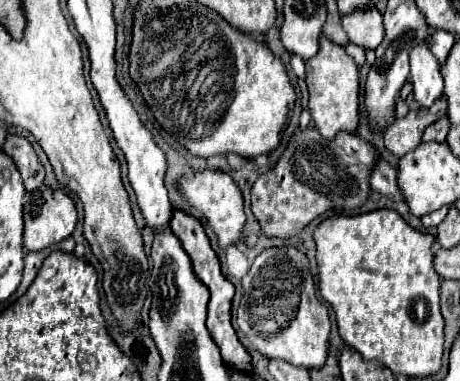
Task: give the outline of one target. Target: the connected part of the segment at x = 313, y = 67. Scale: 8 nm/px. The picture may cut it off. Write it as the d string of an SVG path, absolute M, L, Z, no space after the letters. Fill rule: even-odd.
M319 37L319 53L305 61L305 81L309 87L309 111L313 125L325 139L333 139L337 131L353 133L359 123L359 69L345 53L345 47Z

